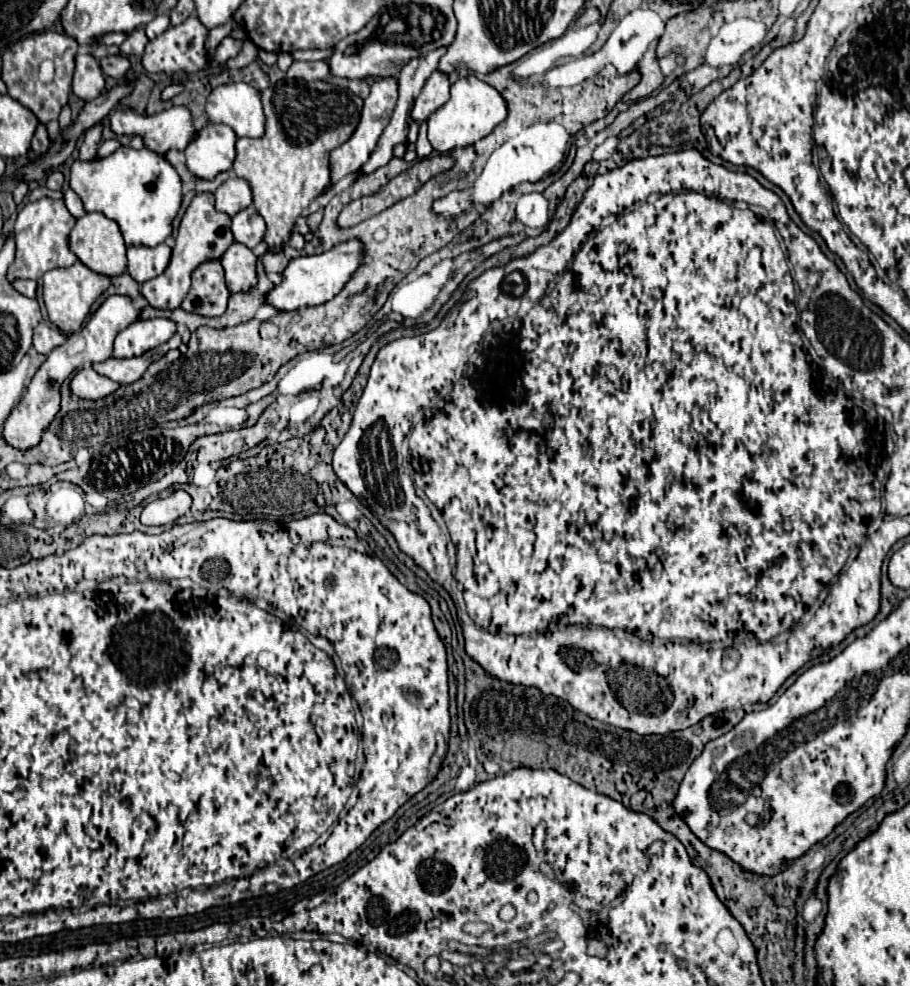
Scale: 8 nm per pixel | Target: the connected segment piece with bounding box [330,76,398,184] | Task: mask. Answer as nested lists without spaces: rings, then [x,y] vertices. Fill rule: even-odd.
[[[396,76],[374,80],[374,84],[370,88],[370,94],[364,100],[362,116],[360,116],[360,122],[358,122],[354,134],[348,138],[348,142],[344,142],[342,146],[338,146],[330,152],[330,178],[332,178],[332,184],[336,184],[348,172],[358,172],[362,168],[362,164],[366,164],[366,160],[370,158],[380,134],[384,132],[384,128],[390,122],[390,114],[394,110],[396,98],[398,98],[398,78]]]

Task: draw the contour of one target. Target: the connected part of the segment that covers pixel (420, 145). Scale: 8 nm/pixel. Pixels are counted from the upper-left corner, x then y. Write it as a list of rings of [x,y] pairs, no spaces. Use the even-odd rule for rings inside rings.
[[[426,122],[420,124],[420,132],[418,132],[418,140],[416,140],[416,154],[418,154],[418,158],[426,158],[432,154],[432,144],[426,138]]]

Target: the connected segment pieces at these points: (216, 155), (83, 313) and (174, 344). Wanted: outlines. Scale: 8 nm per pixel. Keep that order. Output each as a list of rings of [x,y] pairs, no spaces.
[[[208,122],[198,130],[198,138],[186,146],[186,164],[196,178],[216,178],[218,172],[230,170],[234,162],[236,134],[230,126]]]
[[[76,262],[70,268],[56,268],[44,274],[44,304],[48,310],[50,322],[64,334],[78,332],[90,314],[94,300],[110,286],[110,278],[86,268],[82,262]]]
[[[176,332],[174,338],[170,338],[170,342],[164,342],[162,346],[154,348],[154,350],[148,350],[146,354],[138,356],[138,358],[108,358],[106,362],[96,362],[92,368],[102,374],[102,376],[108,376],[110,380],[114,382],[120,382],[120,384],[130,384],[130,382],[136,382],[138,378],[142,378],[142,374],[146,372],[146,368],[150,366],[150,362],[154,362],[158,356],[164,356],[168,350],[172,348],[178,348],[182,344],[182,338],[180,334]]]

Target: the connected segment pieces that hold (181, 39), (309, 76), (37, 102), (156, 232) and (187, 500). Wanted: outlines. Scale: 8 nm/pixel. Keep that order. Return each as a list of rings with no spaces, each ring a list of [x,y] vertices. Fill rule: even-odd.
[[[188,18],[186,22],[182,22],[178,26],[170,26],[164,34],[160,34],[158,38],[148,42],[148,46],[142,54],[142,66],[150,74],[154,74],[154,72],[166,72],[166,74],[198,72],[208,64],[204,40],[206,40],[206,28],[200,24],[198,18]]]
[[[292,62],[286,76],[290,78],[306,78],[306,80],[322,80],[330,74],[326,62]]]
[[[38,32],[32,34],[16,44],[12,44],[4,54],[2,54],[2,80],[8,86],[8,94],[22,102],[22,106],[26,106],[42,124],[56,120],[60,114],[60,108],[68,102],[68,94],[70,94],[70,84],[72,84],[72,74],[74,74],[74,56],[76,56],[76,40],[66,36],[66,34],[58,34],[58,32]],[[42,60],[52,60],[56,66],[56,74],[54,80],[50,84],[44,84],[38,80],[36,76],[36,64],[40,64]]]
[[[120,146],[106,158],[94,158],[90,162],[76,160],[70,168],[70,188],[80,196],[86,212],[100,212],[118,224],[126,246],[156,246],[164,242],[172,234],[172,220],[182,202],[182,182],[178,172],[168,164],[166,158],[146,148],[134,150],[130,146]]]
[[[176,490],[166,498],[158,498],[150,502],[144,508],[140,520],[146,526],[162,526],[162,524],[178,520],[180,516],[186,516],[190,510],[190,504],[192,504],[190,494],[184,490]]]

